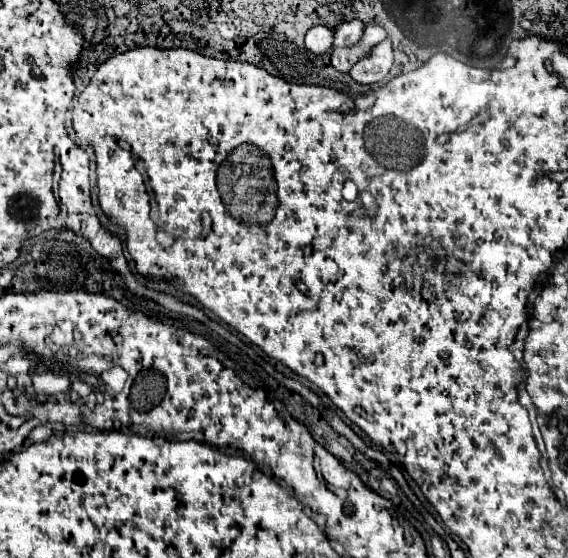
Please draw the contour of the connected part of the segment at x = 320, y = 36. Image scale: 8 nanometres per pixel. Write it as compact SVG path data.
M312 26L306 32L306 48L312 50L314 54L324 54L332 48L334 34L326 26Z

